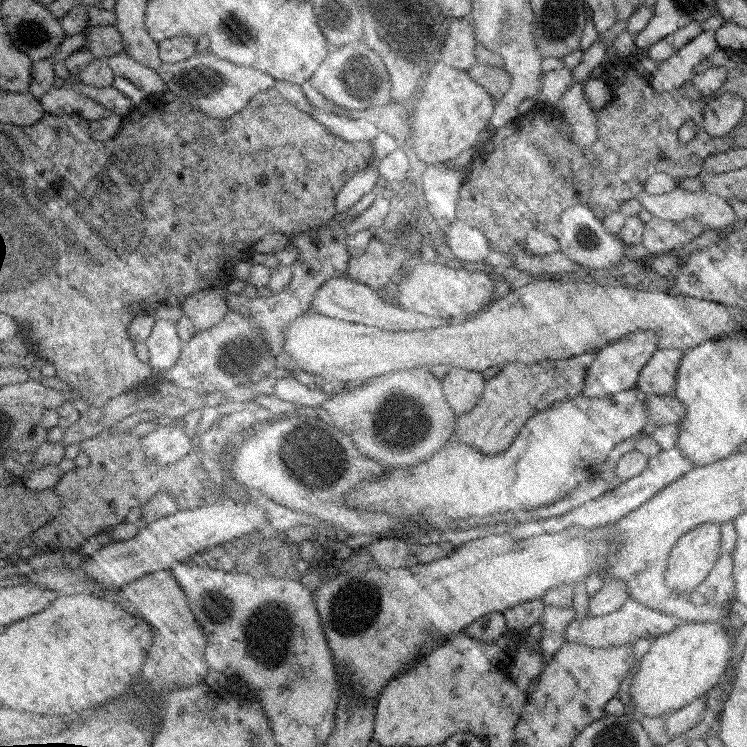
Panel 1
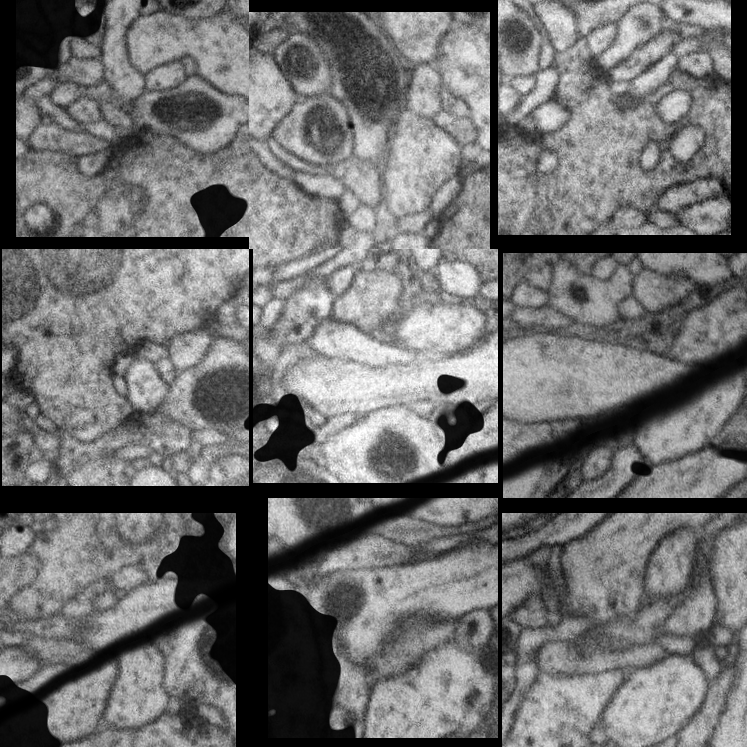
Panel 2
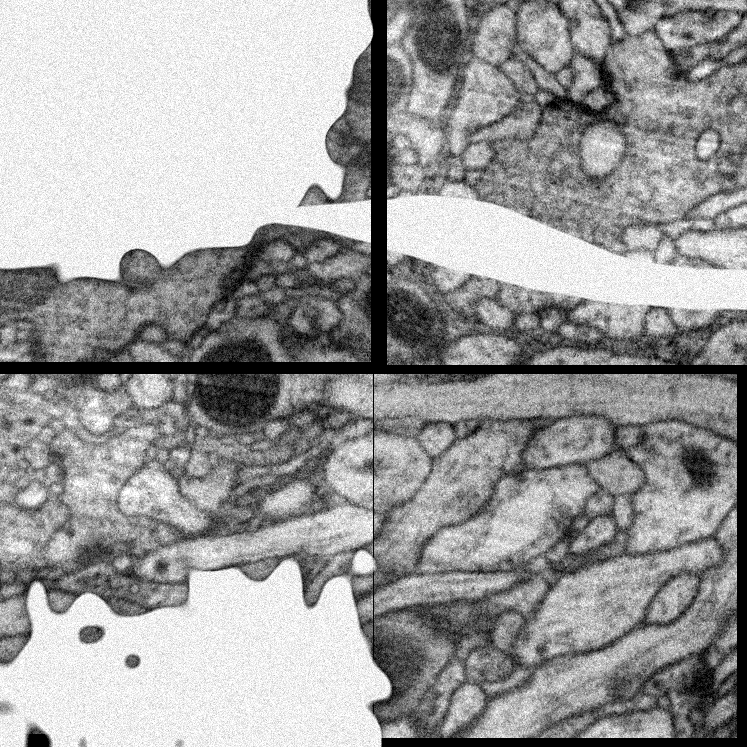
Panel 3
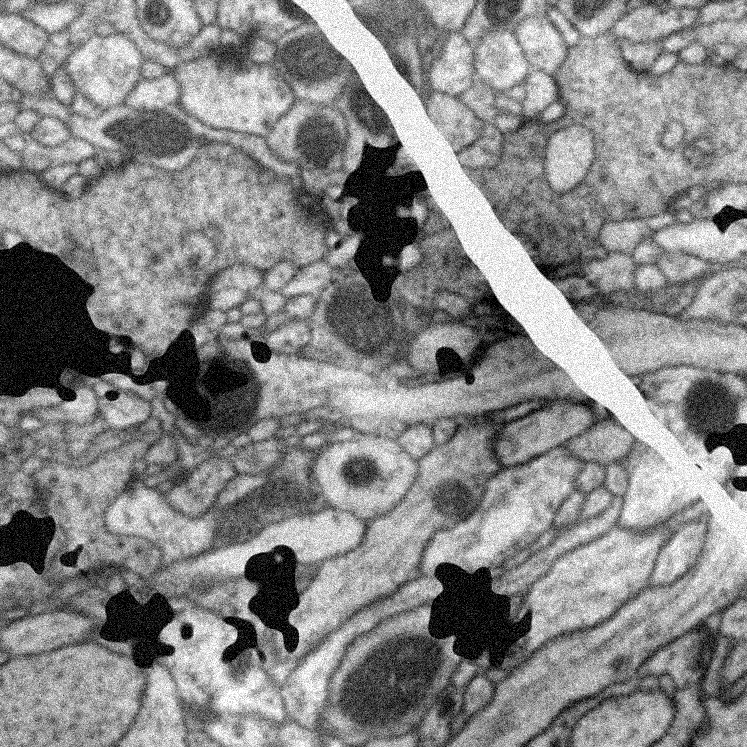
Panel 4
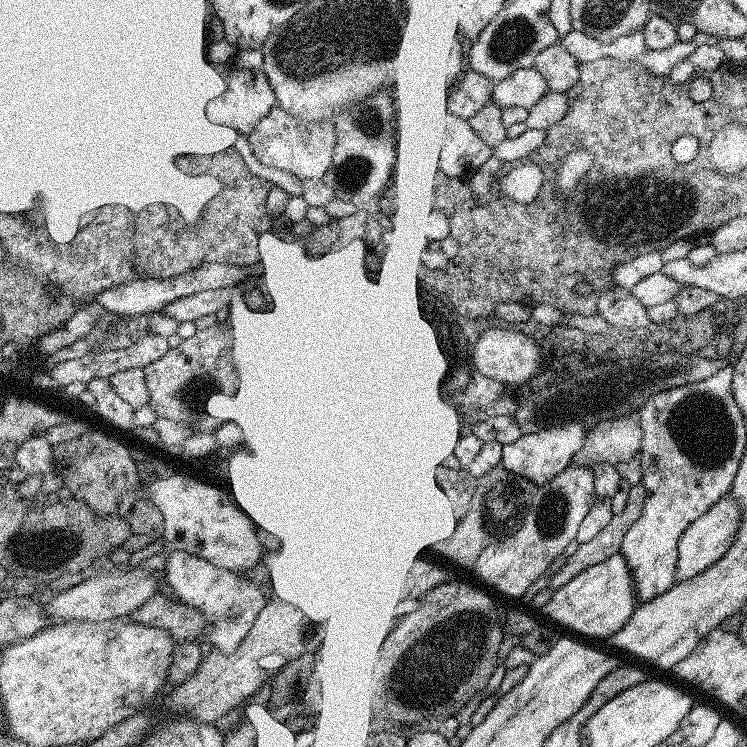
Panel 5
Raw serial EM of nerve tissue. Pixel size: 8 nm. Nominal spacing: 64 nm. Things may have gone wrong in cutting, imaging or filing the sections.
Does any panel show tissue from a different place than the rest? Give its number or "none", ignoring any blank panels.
none

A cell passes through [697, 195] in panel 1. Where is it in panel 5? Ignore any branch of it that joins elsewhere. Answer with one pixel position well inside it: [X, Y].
[735, 275]

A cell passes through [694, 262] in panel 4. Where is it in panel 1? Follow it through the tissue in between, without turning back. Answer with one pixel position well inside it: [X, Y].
[659, 238]

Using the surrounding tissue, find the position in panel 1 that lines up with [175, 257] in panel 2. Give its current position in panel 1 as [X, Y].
[196, 222]

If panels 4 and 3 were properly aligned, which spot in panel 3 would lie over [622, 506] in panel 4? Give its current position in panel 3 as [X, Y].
[624, 539]

